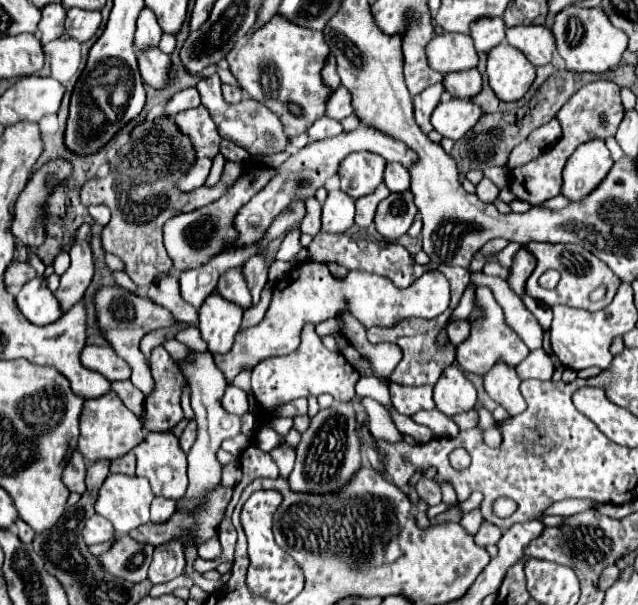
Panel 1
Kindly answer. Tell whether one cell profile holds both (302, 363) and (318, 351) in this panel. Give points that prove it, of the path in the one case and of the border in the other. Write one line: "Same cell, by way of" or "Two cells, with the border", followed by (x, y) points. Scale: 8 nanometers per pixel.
Same cell, by way of (313, 363)

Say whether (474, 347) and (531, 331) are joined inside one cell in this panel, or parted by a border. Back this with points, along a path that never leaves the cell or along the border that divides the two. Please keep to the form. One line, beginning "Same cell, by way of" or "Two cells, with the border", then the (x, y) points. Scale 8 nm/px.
Two cells, with the border (477, 287), (485, 286), (491, 289), (497, 303), (499, 303), (504, 311), (506, 323), (516, 331), (531, 351)

